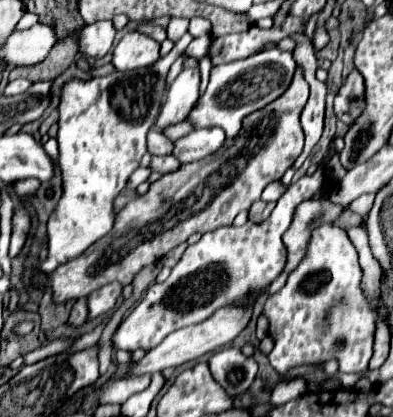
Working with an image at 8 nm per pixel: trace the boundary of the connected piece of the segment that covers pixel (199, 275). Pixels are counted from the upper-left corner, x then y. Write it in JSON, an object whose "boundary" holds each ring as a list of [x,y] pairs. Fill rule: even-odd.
{"boundary":[[[319,165],[313,175],[301,177],[297,183],[289,185],[267,221],[247,221],[243,227],[231,225],[205,233],[195,245],[189,245],[185,249],[183,257],[163,283],[153,283],[145,291],[141,303],[115,329],[111,345],[123,351],[151,351],[169,333],[193,323],[203,323],[217,309],[247,299],[251,293],[269,287],[271,281],[277,279],[285,269],[287,247],[283,243],[283,233],[293,223],[297,205],[305,199],[313,199],[313,195],[317,195],[325,185],[325,165]]]}

